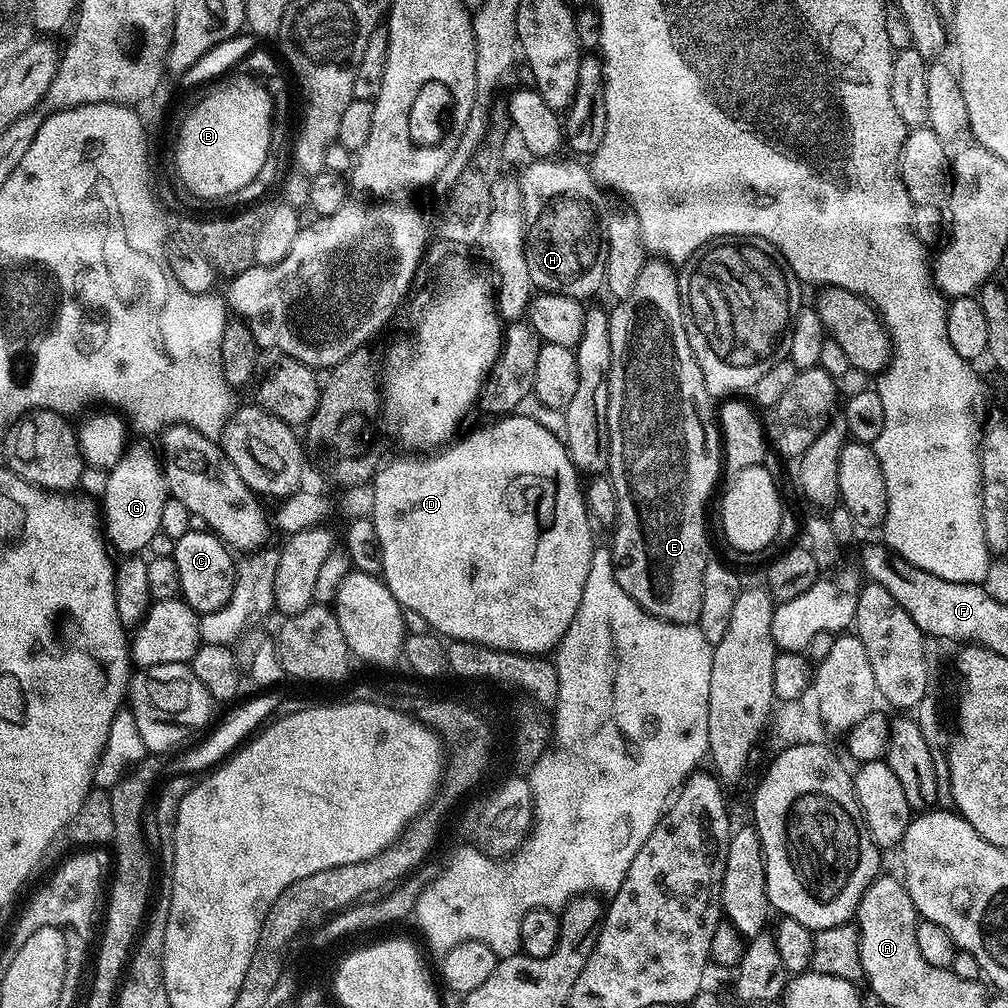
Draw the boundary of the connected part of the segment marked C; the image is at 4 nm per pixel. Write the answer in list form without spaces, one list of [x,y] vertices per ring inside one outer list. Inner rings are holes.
[[[204,530],[201,536],[196,532],[184,532],[174,540],[180,596],[197,614],[218,610],[230,598],[236,581],[237,565],[231,554],[229,545],[211,530]]]

